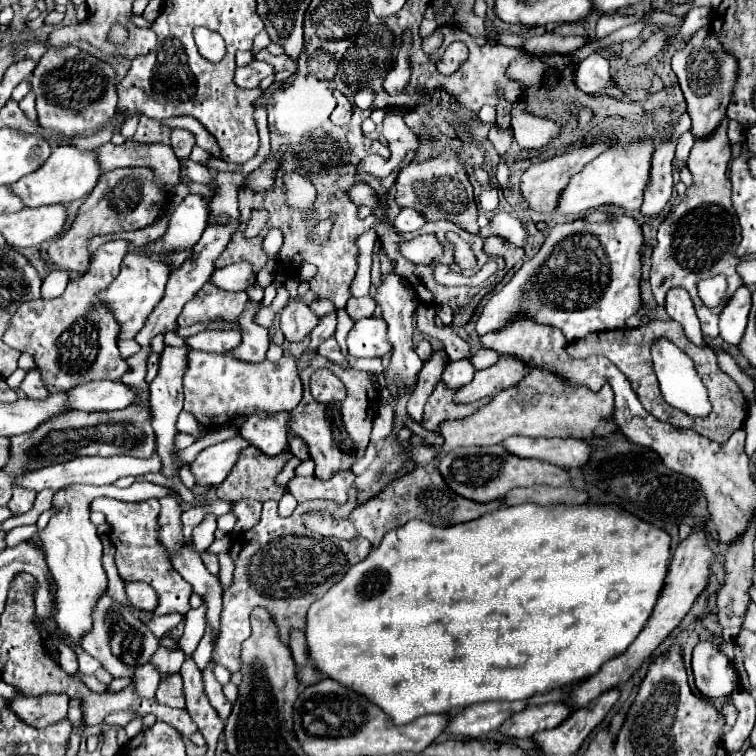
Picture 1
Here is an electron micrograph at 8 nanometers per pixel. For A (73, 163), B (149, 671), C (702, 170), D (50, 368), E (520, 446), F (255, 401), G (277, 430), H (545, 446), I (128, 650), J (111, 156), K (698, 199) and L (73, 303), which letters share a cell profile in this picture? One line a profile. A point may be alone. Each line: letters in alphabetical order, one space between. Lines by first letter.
A
B
C K
D L
E H
F
G
I
J

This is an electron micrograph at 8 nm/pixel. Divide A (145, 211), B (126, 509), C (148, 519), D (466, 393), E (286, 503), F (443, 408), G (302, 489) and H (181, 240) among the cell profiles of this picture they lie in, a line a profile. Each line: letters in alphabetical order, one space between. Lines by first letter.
A
B C
D
E
F
G
H

